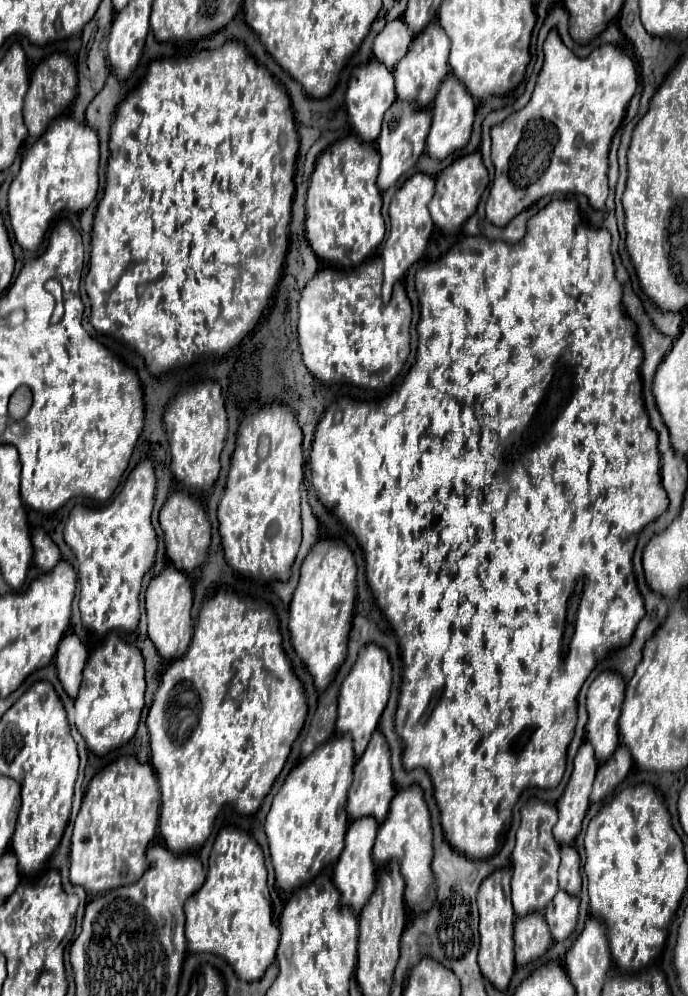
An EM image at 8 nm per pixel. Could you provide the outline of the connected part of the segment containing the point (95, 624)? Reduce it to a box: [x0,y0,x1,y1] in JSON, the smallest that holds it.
[64,459,156,633]

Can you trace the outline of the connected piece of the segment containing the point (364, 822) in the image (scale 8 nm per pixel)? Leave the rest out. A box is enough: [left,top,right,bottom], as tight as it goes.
[334,817,378,913]

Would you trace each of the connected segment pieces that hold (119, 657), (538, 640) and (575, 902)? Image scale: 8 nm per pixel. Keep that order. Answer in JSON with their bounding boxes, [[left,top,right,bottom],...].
[[74,631,144,755],[310,201,668,859],[544,889,580,941]]

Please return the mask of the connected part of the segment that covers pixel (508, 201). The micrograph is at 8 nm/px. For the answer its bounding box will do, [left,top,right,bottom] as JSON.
[486,27,638,227]

